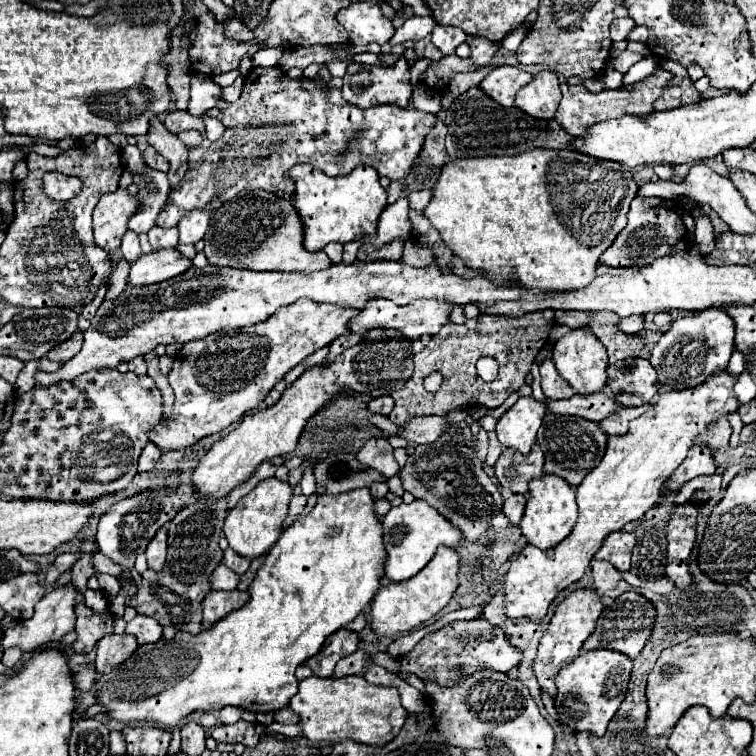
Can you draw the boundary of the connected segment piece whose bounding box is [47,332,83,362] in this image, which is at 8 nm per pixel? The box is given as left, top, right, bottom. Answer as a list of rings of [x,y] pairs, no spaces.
[[[79,332],[79,336],[73,336],[71,340],[55,346],[51,352],[47,352],[47,358],[55,360],[55,362],[67,362],[81,350],[81,344],[83,344],[83,332]]]

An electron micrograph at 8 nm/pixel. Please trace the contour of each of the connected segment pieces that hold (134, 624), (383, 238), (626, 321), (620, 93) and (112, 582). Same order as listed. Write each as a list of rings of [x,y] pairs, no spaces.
[[[137,614],[131,622],[127,622],[125,628],[127,634],[133,634],[139,644],[153,644],[161,638],[161,626],[157,620],[151,620],[147,616]]]
[[[399,198],[395,204],[389,204],[379,216],[379,226],[375,236],[365,236],[365,242],[383,246],[395,238],[409,240],[411,220],[409,220],[409,198]]]
[[[633,315],[626,318],[621,318],[619,321],[619,329],[626,334],[634,334],[644,327],[644,316]]]
[[[655,68],[653,74],[633,86],[623,86],[621,90],[603,90],[599,94],[591,94],[587,92],[583,86],[569,86],[569,84],[561,84],[561,92],[563,92],[563,100],[557,108],[555,120],[559,122],[559,126],[563,130],[567,130],[571,136],[581,136],[583,132],[587,132],[587,128],[591,128],[591,124],[609,120],[609,118],[619,118],[625,114],[631,116],[645,116],[651,110],[651,104],[659,98],[659,92],[663,92],[663,88],[667,88],[667,84],[671,82],[671,74],[663,68]]]
[[[97,574],[97,580],[99,580],[99,584],[101,584],[101,590],[103,590],[109,598],[113,598],[115,594],[119,594],[119,580],[117,580],[115,576],[111,576],[111,574]]]

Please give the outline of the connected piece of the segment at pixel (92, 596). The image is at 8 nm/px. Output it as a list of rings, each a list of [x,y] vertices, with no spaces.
[[[85,590],[85,594],[83,594],[83,602],[91,608],[91,610],[95,610],[95,612],[103,612],[103,610],[107,610],[107,598],[105,598],[105,594],[101,592],[101,590]]]

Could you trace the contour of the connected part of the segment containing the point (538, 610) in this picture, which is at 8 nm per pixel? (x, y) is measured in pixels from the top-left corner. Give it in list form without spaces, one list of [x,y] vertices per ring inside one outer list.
[[[719,370],[707,384],[703,382],[697,388],[661,394],[651,410],[629,422],[629,432],[625,436],[609,438],[603,460],[577,488],[579,518],[571,534],[559,542],[557,548],[547,552],[529,544],[523,554],[511,562],[505,580],[505,610],[509,618],[543,618],[557,594],[581,580],[605,536],[623,530],[627,522],[639,520],[659,502],[663,482],[685,460],[687,450],[695,442],[707,446],[711,454],[729,448],[731,424],[727,416],[739,408],[739,400],[733,394],[735,380],[737,378],[727,370]]]

